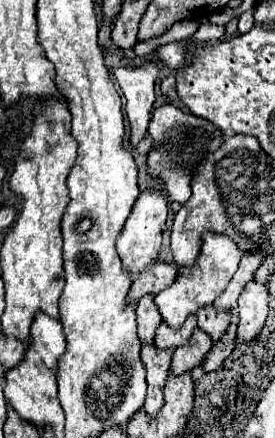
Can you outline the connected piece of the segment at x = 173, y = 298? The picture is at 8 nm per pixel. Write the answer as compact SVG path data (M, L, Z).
M203 232L201 252L199 252L195 264L193 266L179 266L175 282L171 286L167 286L165 290L161 290L159 296L155 298L155 304L161 308L163 320L171 328L177 330L189 314L195 314L201 306L213 304L213 300L227 288L227 282L237 272L241 256L243 256L243 252L237 248L237 244L229 236L215 234L215 232Z

